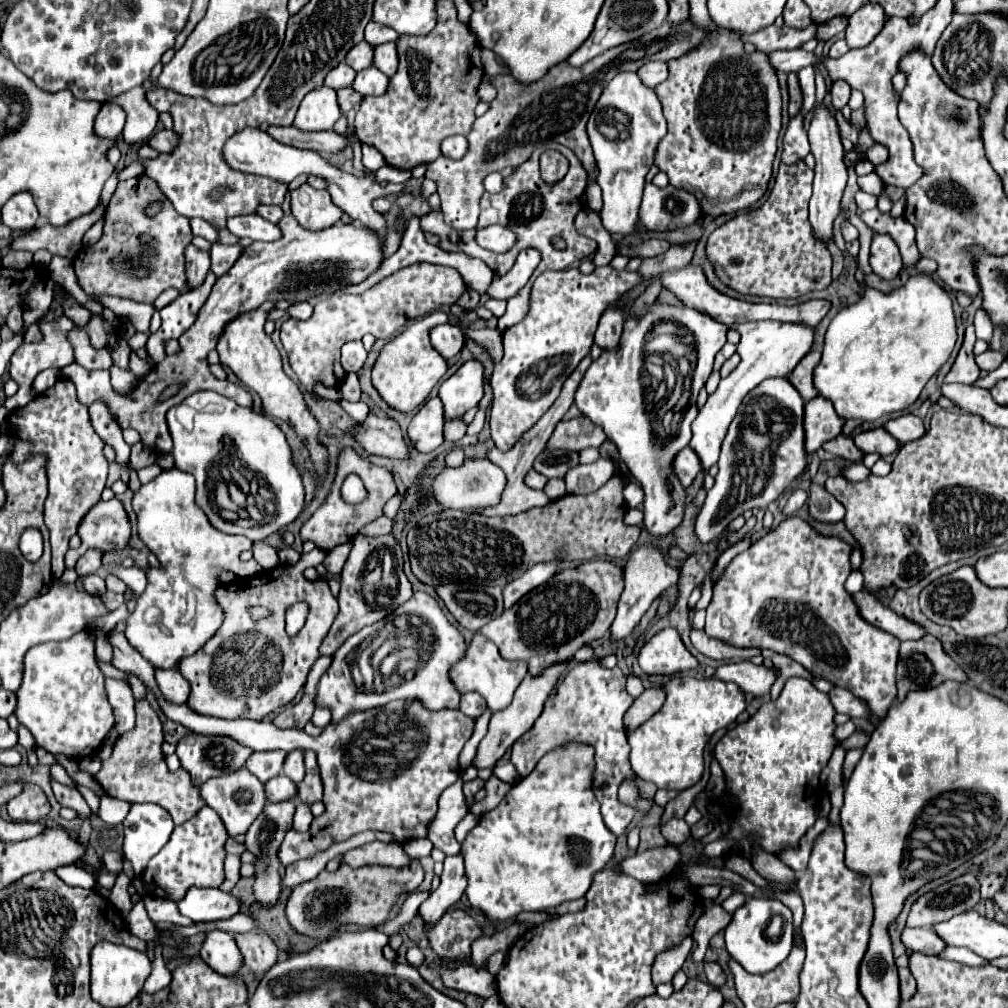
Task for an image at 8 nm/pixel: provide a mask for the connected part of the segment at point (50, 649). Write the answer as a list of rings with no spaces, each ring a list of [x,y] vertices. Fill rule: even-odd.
[[[83,630],[63,642],[45,642],[33,646],[23,658],[23,680],[17,690],[19,702],[15,708],[15,716],[19,724],[33,734],[35,744],[43,750],[65,754],[77,760],[89,756],[101,746],[101,740],[115,722],[111,704],[107,702],[107,694],[103,690],[103,680],[105,676],[95,660],[95,636],[89,630]]]

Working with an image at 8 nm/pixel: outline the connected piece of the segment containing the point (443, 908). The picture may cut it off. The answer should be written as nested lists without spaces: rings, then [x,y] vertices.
[[[447,856],[443,874],[441,874],[441,886],[429,894],[429,898],[419,906],[419,918],[425,926],[435,926],[447,912],[449,906],[457,904],[461,896],[465,894],[467,878],[463,870],[463,858]]]

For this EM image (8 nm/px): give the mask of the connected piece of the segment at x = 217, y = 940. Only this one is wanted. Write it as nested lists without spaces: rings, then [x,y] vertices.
[[[211,930],[201,946],[201,958],[221,976],[235,976],[243,966],[235,938],[223,930]]]

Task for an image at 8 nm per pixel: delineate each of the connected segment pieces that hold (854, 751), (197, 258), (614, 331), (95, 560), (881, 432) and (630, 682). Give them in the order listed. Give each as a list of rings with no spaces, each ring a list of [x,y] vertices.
[[[851,748],[851,750],[847,752],[847,756],[845,756],[845,766],[843,766],[843,770],[845,770],[845,778],[849,778],[849,774],[853,772],[855,764],[857,764],[859,758],[861,758],[861,752],[863,752],[863,748]]]
[[[189,244],[185,250],[185,258],[187,258],[187,268],[185,268],[187,284],[189,288],[199,288],[209,272],[209,252],[201,252]]]
[[[607,306],[607,310],[599,318],[599,326],[597,326],[597,332],[595,332],[595,342],[601,348],[615,348],[617,342],[619,342],[621,330],[623,330],[623,320],[625,320],[625,314],[619,308]]]
[[[87,550],[77,562],[77,574],[79,576],[95,574],[95,570],[101,566],[101,556],[103,554],[99,554],[99,550]]]
[[[875,428],[875,430],[869,430],[869,432],[861,432],[853,440],[855,440],[855,446],[859,450],[863,450],[865,454],[867,452],[877,452],[883,458],[897,452],[899,446],[901,446],[885,428]]]
[[[629,675],[626,682],[627,692],[635,699],[644,692],[642,681],[639,677]]]

